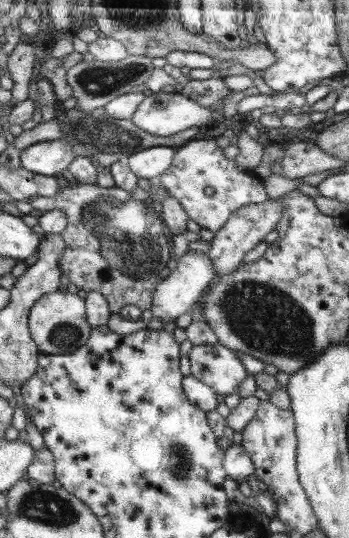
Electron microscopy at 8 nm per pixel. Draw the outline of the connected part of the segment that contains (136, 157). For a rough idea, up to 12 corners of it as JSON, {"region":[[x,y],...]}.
{"region":[[148,147],[126,165],[148,180],[169,167],[175,149]]}

